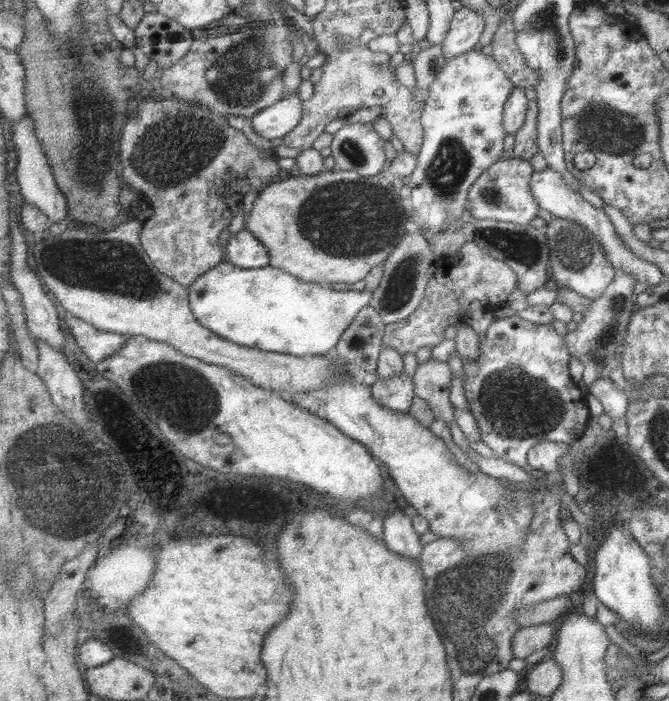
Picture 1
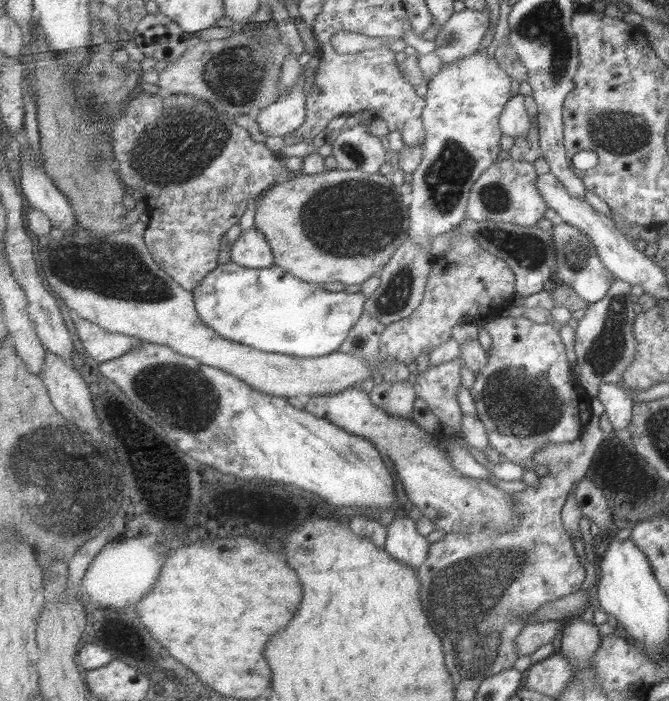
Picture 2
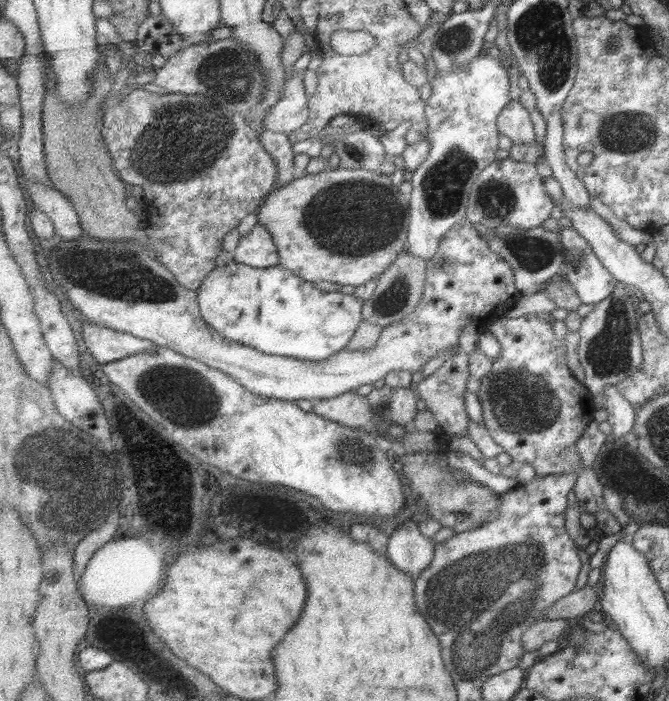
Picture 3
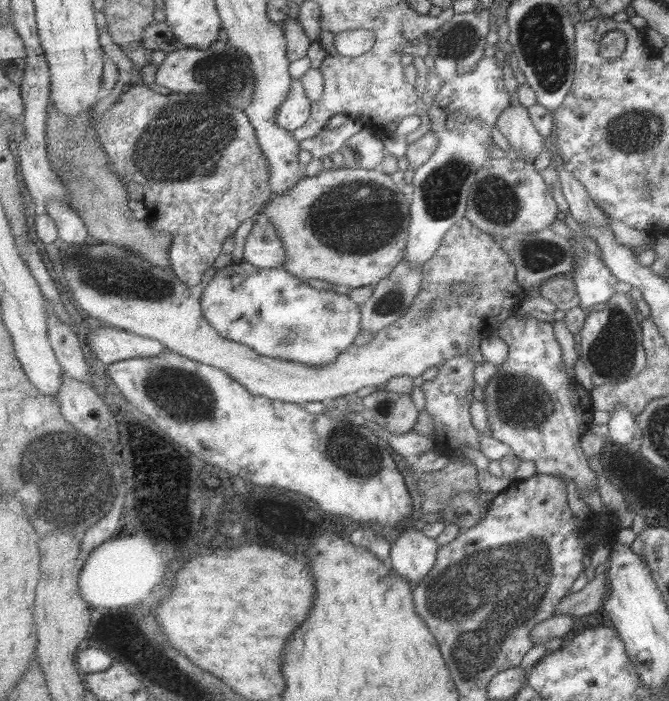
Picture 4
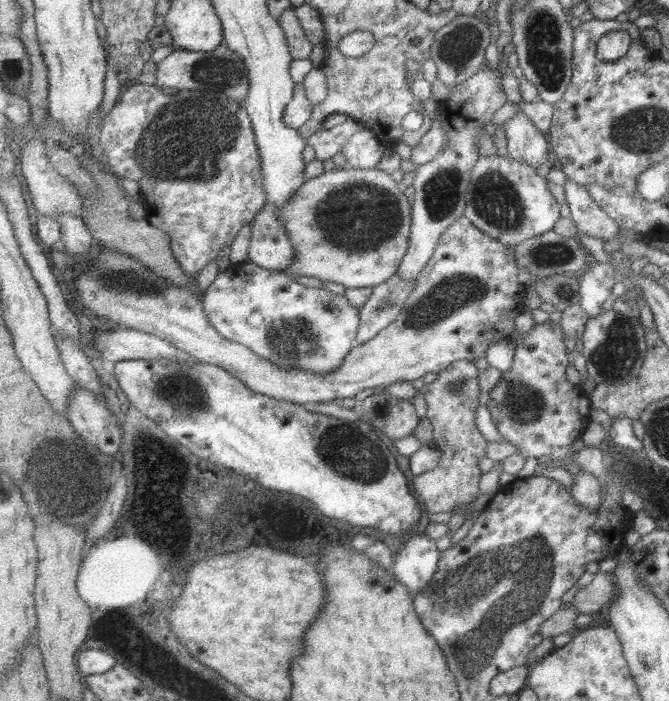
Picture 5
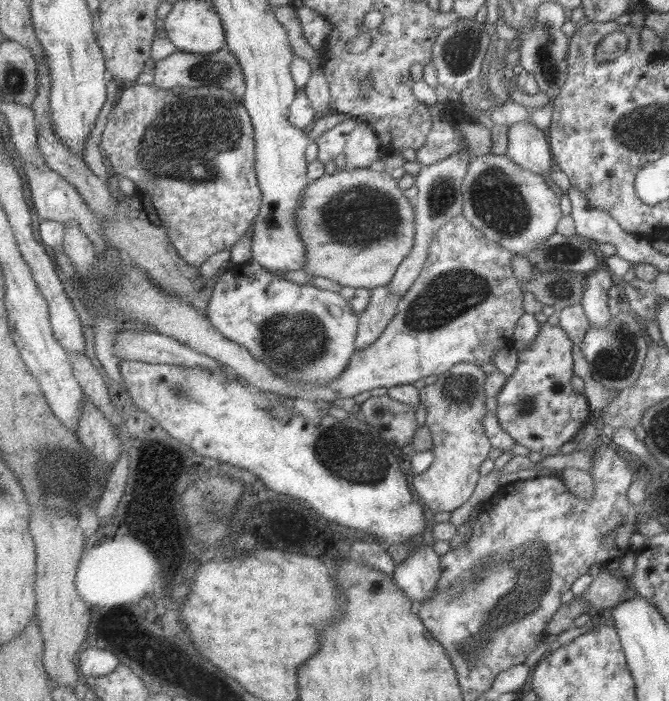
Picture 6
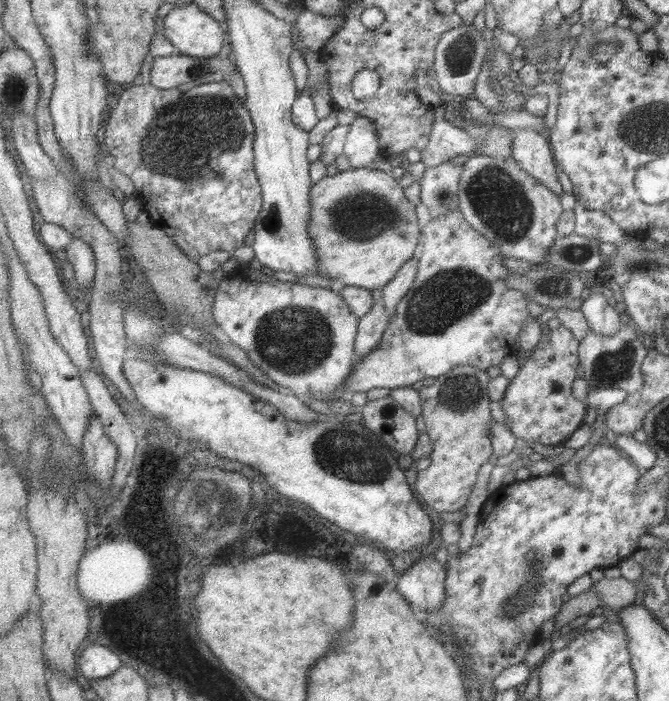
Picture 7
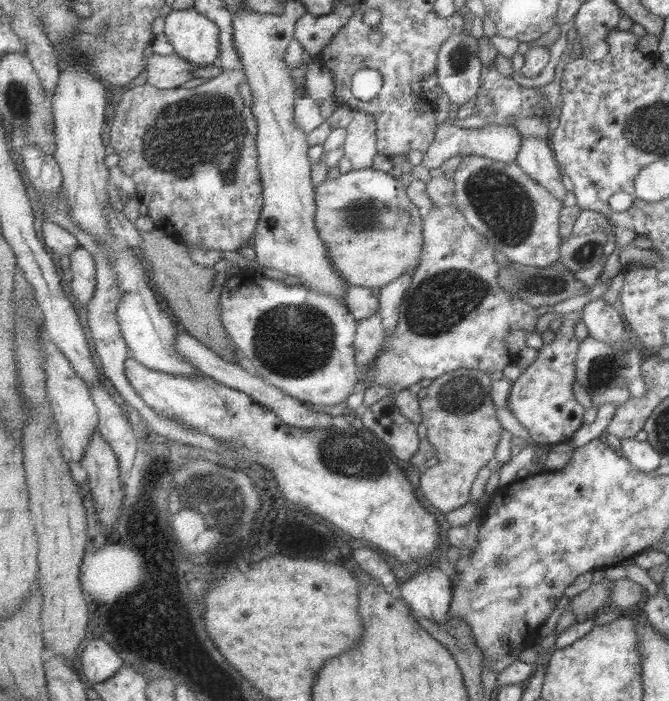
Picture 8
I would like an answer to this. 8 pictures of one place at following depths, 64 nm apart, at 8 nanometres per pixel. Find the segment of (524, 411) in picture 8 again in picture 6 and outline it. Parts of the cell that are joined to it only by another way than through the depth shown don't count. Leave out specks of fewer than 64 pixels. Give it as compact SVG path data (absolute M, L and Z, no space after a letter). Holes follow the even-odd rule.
M541 323L534 340L517 354L515 370L495 394L495 417L501 429L514 443L538 452L541 458L559 454L560 446L582 431L591 411L585 396L574 392L569 383L573 372L571 346L571 339L558 324Z

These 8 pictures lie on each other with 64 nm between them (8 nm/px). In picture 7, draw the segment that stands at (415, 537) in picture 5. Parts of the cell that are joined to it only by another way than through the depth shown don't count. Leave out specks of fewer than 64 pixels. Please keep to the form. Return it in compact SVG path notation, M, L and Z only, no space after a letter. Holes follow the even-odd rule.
M434 556L421 558L400 575L398 591L423 613L439 611L447 598L446 568Z

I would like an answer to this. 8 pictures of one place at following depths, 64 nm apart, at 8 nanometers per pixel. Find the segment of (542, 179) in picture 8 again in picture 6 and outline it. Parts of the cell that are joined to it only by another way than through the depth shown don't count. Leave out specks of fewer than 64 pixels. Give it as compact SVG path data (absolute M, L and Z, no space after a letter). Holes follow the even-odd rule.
M525 120L508 127L505 158L541 177L554 169L547 133Z

